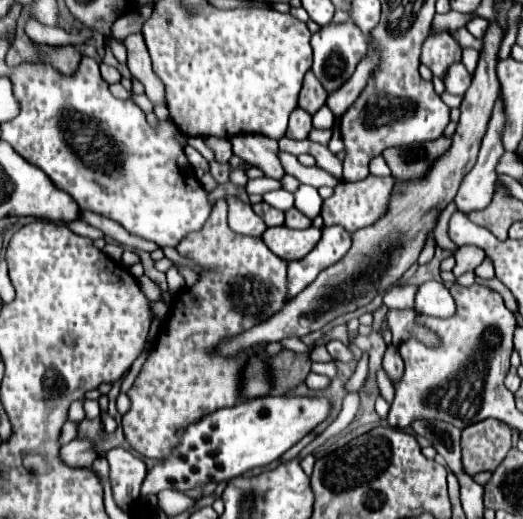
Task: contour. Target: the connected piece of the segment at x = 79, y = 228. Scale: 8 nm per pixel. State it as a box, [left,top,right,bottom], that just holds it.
[66,221,104,239]

